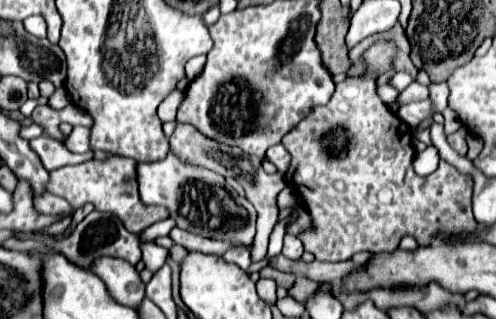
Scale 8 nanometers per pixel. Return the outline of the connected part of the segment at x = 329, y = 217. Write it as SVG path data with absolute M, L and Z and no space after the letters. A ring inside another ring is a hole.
M377 41L377 43L373 43L373 45L361 55L361 63L365 65L365 71L363 71L361 75L357 75L357 77L345 77L341 83L337 83L337 89L335 89L333 97L329 99L329 103L327 103L327 105L313 107L311 113L309 113L293 131L289 131L289 133L283 137L283 145L285 145L285 149L287 149L289 155L291 155L291 165L289 165L287 173L285 173L285 181L287 181L287 185L297 193L297 197L299 197L303 209L305 209L305 211L309 213L309 217L311 217L311 227L305 229L305 231L301 231L301 233L299 233L299 239L301 239L305 251L313 253L315 259L319 259L319 261L347 261L347 259L351 259L351 257L353 257L355 253L359 253L359 251L391 253L391 251L395 251L395 249L399 247L399 241L401 241L405 235L415 237L415 241L417 241L421 247L429 247L429 245L437 239L437 235L463 235L463 233L473 233L473 231L477 229L477 221L475 221L475 217L473 217L473 213L471 213L471 193L473 193L473 179L471 179L471 175L459 173L453 165L449 165L449 163L445 163L445 161L439 161L439 167L437 167L435 173L431 173L431 175L427 175L427 177L417 175L415 169L413 169L415 147L413 147L413 143L411 143L409 125L403 123L403 121L391 111L391 107L389 107L385 101L381 101L381 97L377 95L377 77L393 67L395 57L397 57L397 45L395 45L393 41Z

